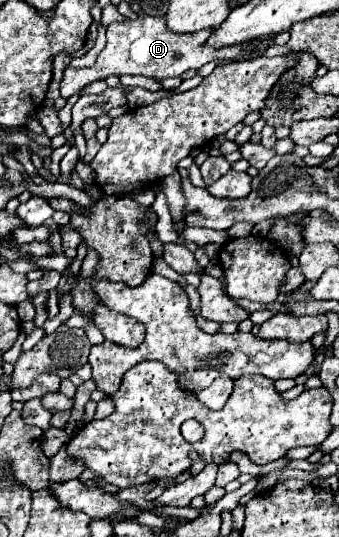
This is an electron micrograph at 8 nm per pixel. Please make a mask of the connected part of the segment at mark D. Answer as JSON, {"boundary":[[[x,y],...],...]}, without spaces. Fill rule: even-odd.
{"boundary":[[[138,17],[128,21],[114,21],[108,25],[106,35],[108,43],[104,51],[98,55],[94,67],[90,69],[74,69],[68,67],[60,85],[60,93],[64,99],[78,93],[82,87],[90,85],[92,81],[106,79],[108,75],[144,75],[154,79],[164,77],[180,77],[188,69],[200,69],[210,61],[234,61],[246,53],[252,53],[256,47],[252,43],[240,43],[232,47],[208,47],[206,41],[214,29],[202,29],[198,33],[174,33],[166,27],[164,17]]]}

